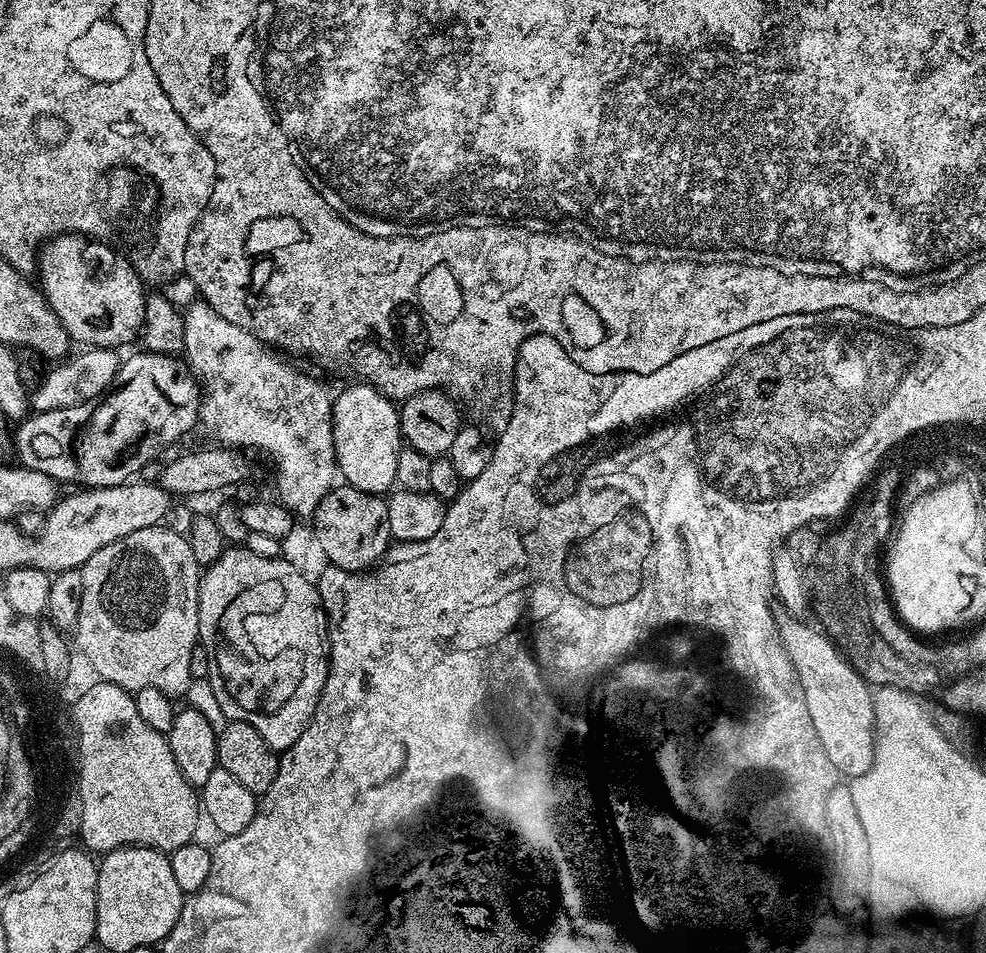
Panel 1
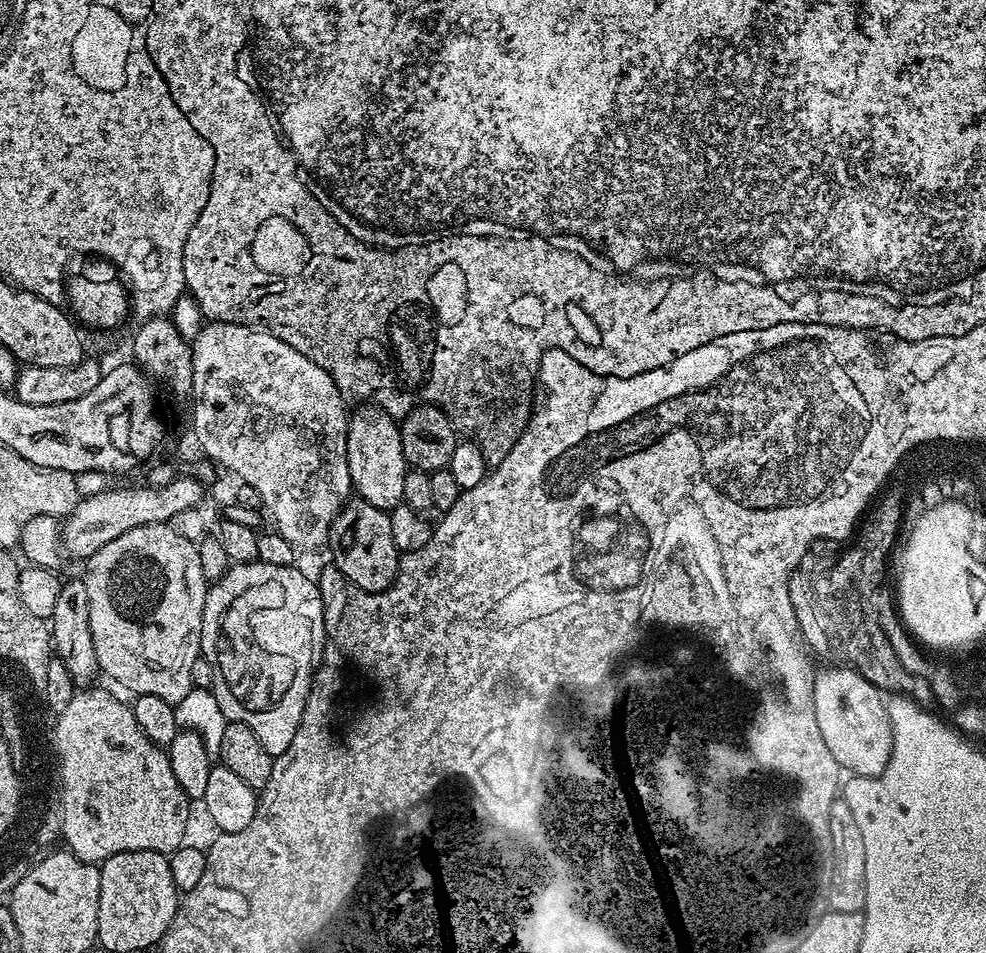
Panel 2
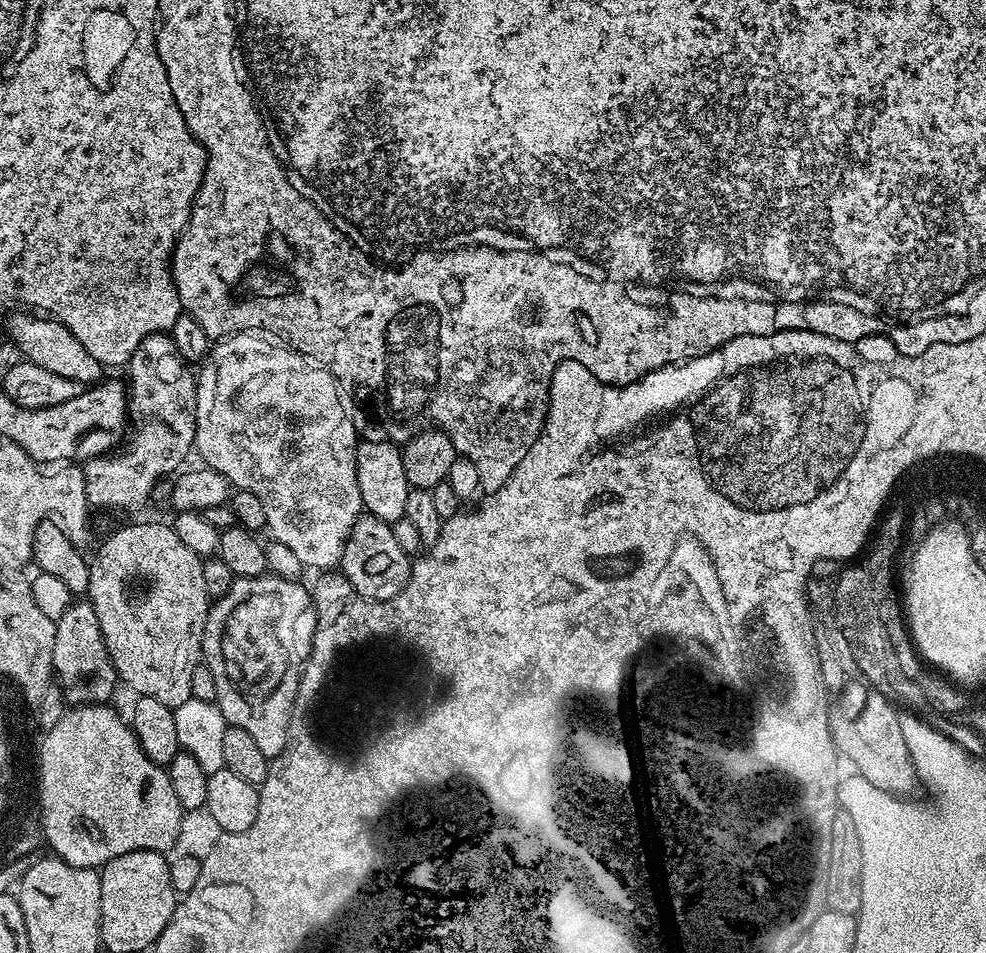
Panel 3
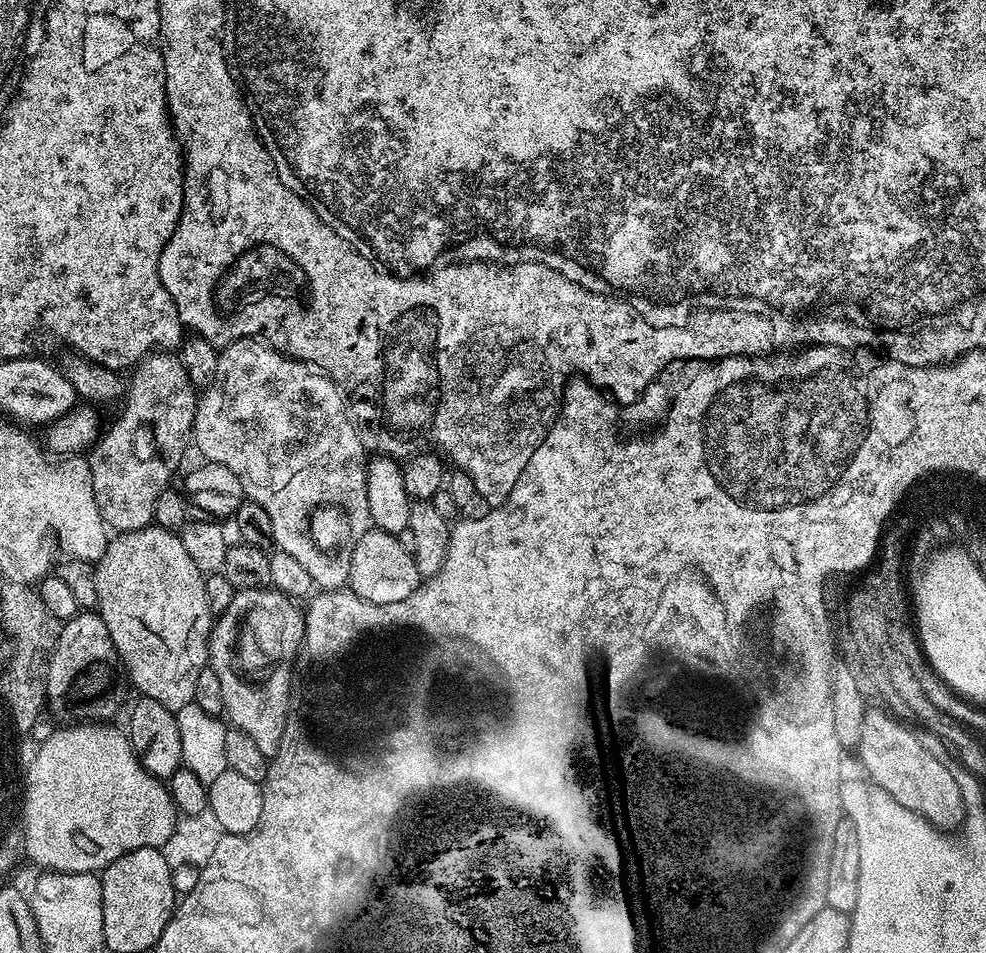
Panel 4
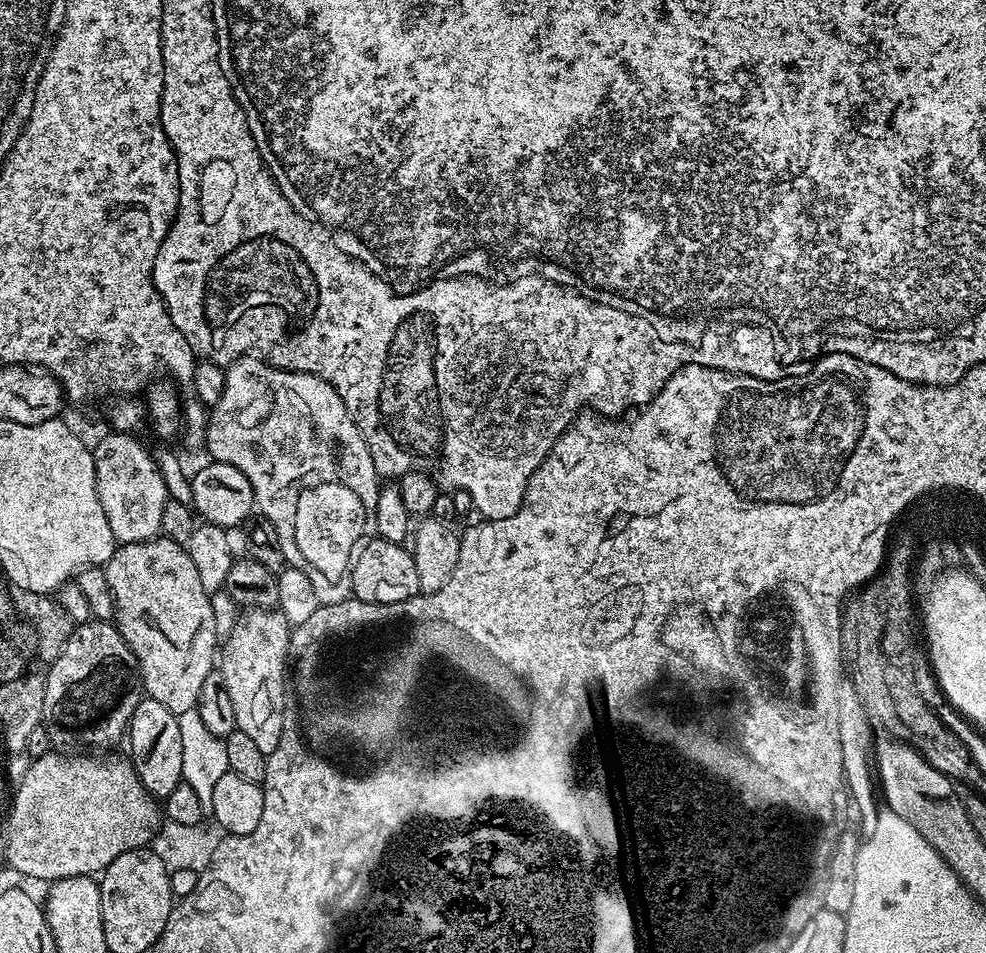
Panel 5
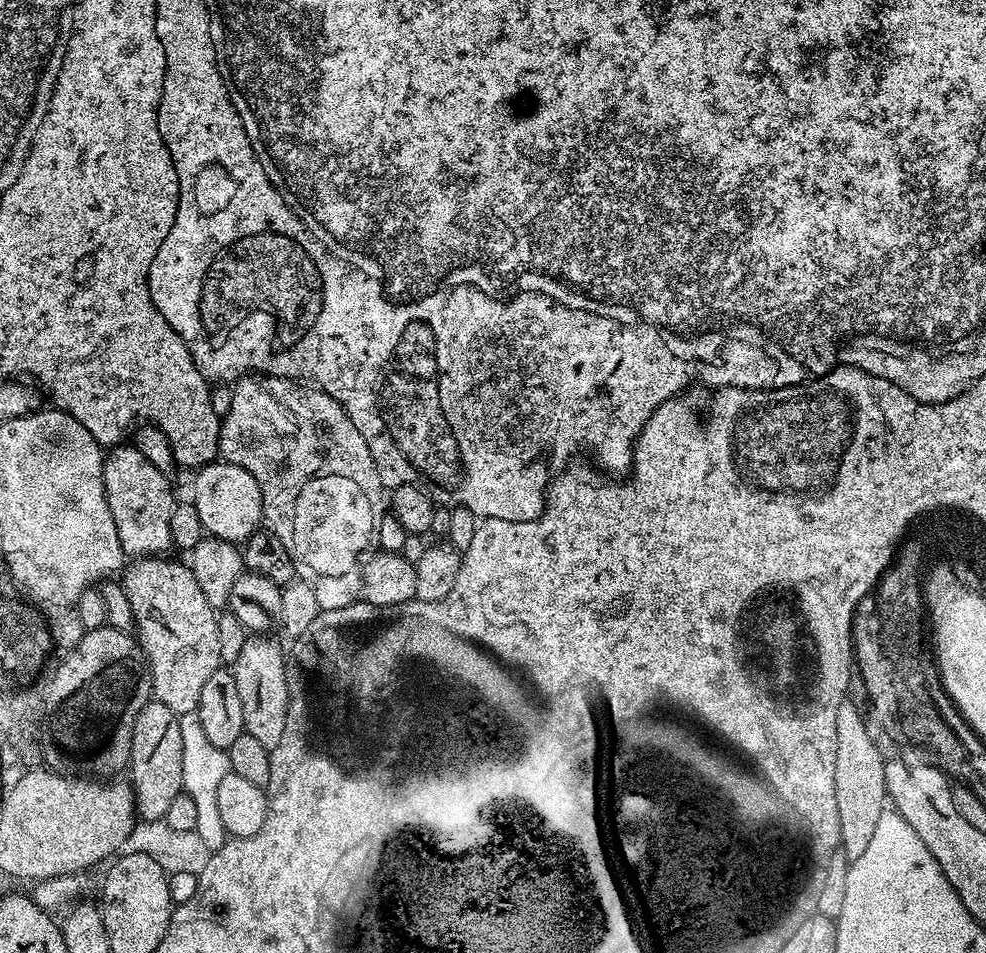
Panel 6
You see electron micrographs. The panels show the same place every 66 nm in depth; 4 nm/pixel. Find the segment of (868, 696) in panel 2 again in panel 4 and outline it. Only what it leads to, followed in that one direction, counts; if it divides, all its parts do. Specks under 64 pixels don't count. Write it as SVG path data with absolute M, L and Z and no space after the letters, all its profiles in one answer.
M880 710L880 712L865 711L858 753L860 753L861 766L868 771L867 779L882 790L886 790L886 794L890 798L894 798L894 802L906 806L906 810L918 814L935 828L941 830L959 829L963 825L966 815L962 790L958 788L957 782L950 776L949 770L928 753L927 746L911 731L913 729L907 723L896 719L887 710Z

